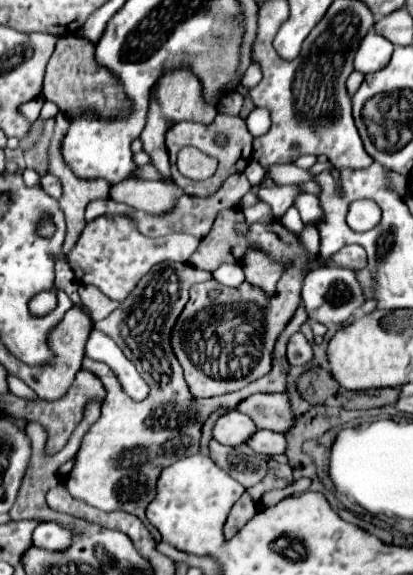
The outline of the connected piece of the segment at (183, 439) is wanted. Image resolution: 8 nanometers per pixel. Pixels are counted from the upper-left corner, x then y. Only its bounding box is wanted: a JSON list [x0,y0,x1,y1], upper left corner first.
[19,261,307,539]

